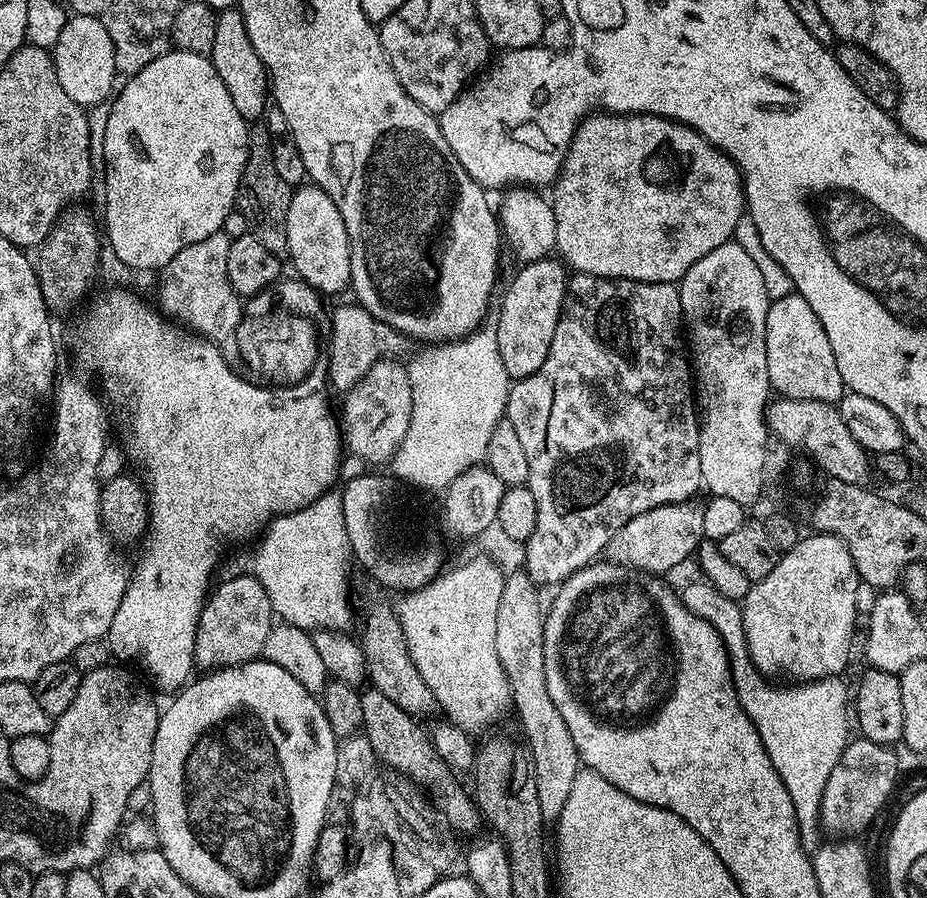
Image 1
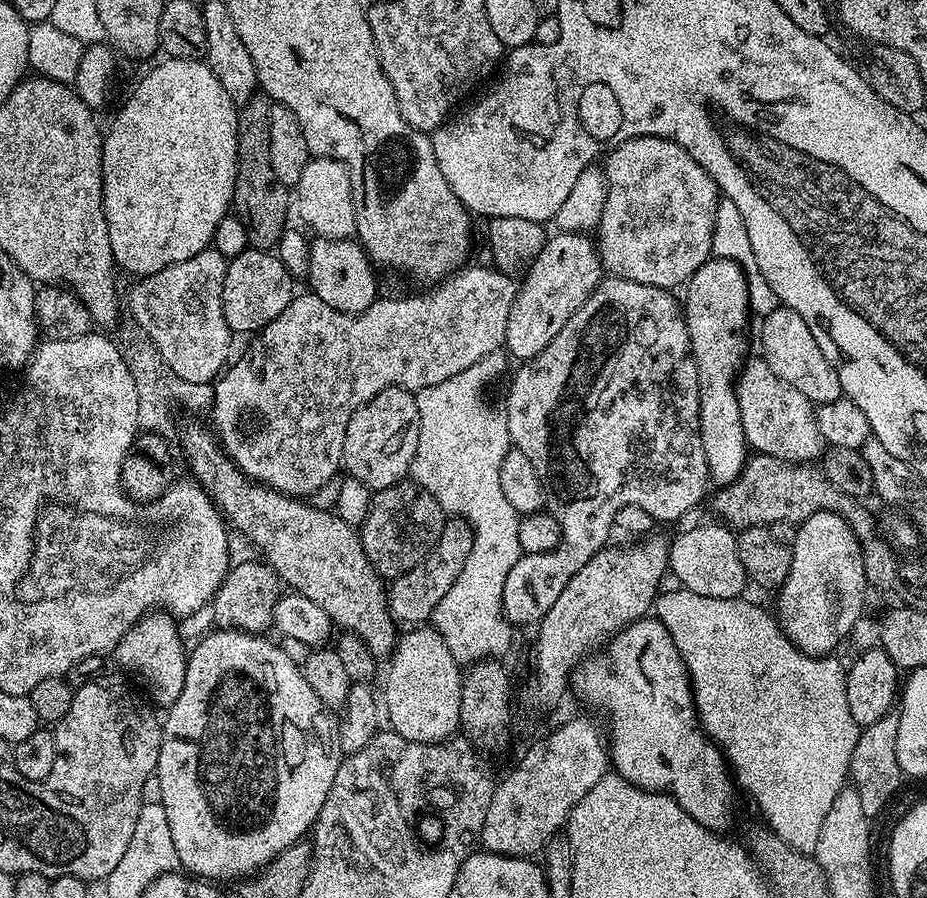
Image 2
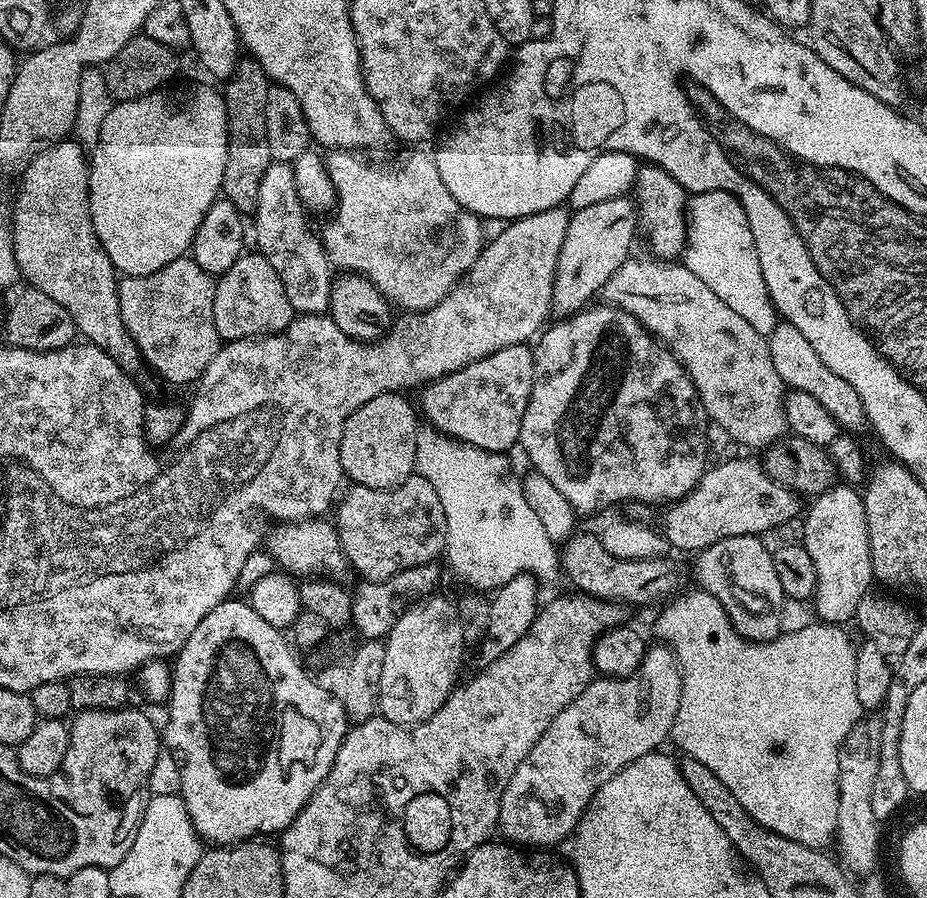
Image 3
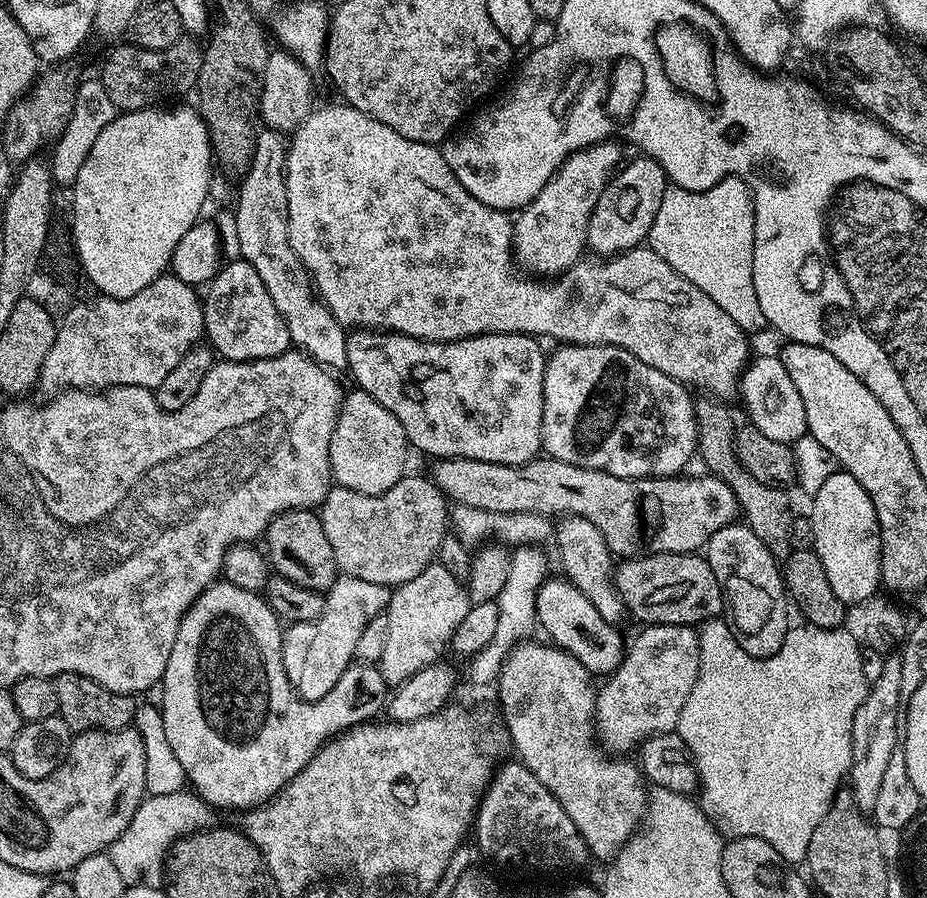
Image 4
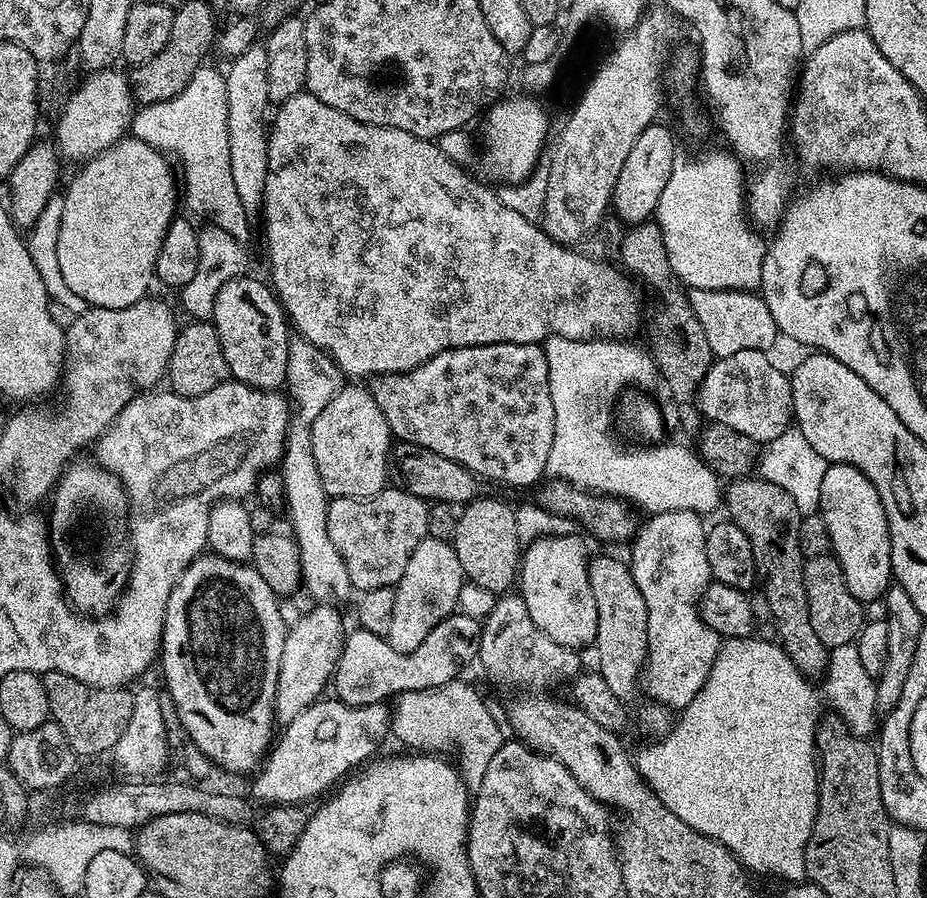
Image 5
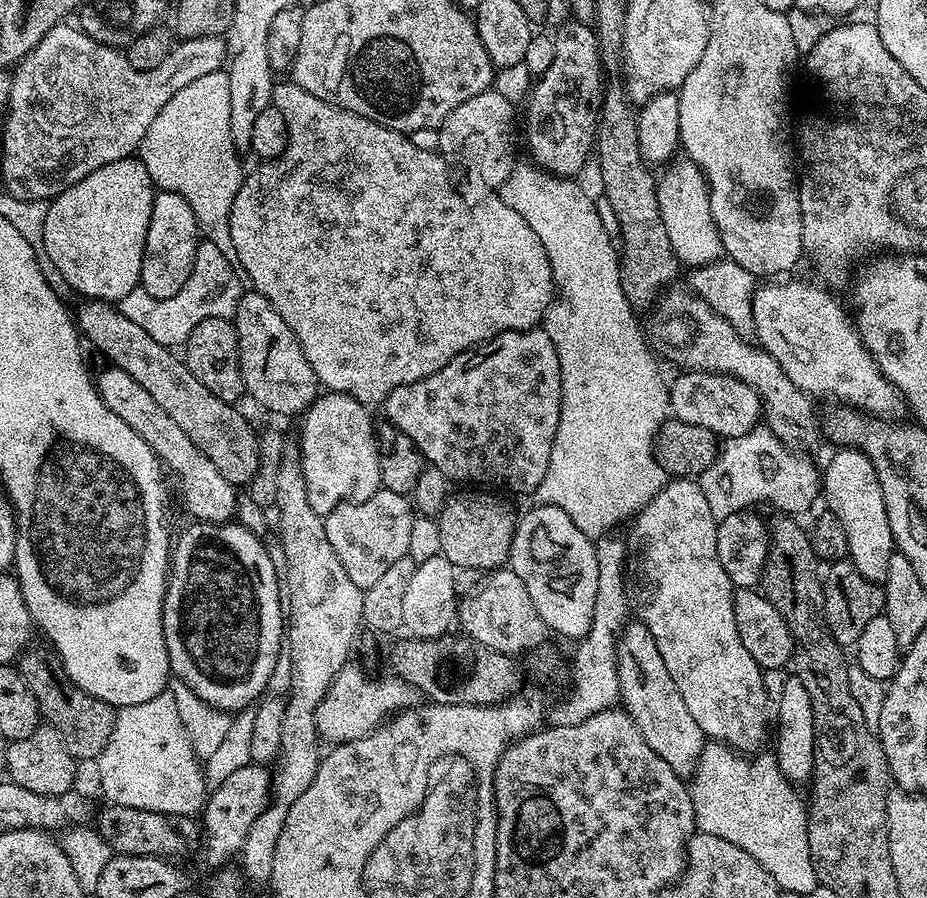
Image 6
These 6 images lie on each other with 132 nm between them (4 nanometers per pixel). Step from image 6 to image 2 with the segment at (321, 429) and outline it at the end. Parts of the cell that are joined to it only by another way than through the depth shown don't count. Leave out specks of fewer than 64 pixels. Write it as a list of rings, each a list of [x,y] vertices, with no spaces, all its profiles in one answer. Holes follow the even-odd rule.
[[[387,388],[382,390],[366,406],[362,406],[350,418],[350,426],[346,426],[346,442],[344,443],[344,458],[342,468],[351,479],[362,482],[370,490],[389,488],[399,484],[410,473],[411,462],[418,450],[419,412],[415,392],[404,388]]]

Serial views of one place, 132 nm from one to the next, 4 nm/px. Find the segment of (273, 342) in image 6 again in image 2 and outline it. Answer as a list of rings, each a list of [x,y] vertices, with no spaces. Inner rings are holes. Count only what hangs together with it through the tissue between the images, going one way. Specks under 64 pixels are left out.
[[[247,247],[242,254],[228,260],[226,282],[222,286],[222,310],[228,329],[240,332],[260,333],[270,322],[290,306],[294,295],[294,277],[286,270],[279,255],[263,248]]]

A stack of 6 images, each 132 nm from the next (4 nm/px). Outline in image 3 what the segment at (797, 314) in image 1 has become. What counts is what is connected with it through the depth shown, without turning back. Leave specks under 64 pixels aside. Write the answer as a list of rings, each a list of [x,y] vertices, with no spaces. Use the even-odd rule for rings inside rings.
[[[783,322],[777,323],[774,331],[767,338],[774,370],[778,370],[785,386],[792,390],[805,391],[806,394],[816,398],[836,419],[841,429],[856,430],[852,428],[865,427],[864,407],[854,386],[850,386],[850,382],[845,382],[844,379],[838,378],[838,374],[834,374],[834,370],[830,370],[830,366],[826,366],[822,362],[822,358],[818,358],[814,346],[810,346],[810,342],[806,342],[804,335],[795,326]]]

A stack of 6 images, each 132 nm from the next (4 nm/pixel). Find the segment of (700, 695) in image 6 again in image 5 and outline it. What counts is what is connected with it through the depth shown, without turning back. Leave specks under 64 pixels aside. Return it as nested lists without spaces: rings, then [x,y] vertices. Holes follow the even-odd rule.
[[[699,512],[655,513],[647,519],[636,541],[635,536],[631,541],[630,559],[632,577],[648,607],[648,658],[642,684],[648,687],[649,701],[682,710],[702,690],[722,643],[722,637],[710,631],[700,617],[698,607],[700,595],[710,583],[710,558],[706,558],[701,539],[706,524],[700,521]]]

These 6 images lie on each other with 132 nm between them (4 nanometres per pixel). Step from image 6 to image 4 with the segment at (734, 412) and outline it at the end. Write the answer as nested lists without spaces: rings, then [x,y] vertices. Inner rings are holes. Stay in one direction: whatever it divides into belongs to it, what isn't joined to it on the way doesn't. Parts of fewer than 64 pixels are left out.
[[[777,355],[751,359],[740,377],[738,394],[744,402],[749,423],[762,431],[766,438],[792,446],[798,438],[807,435],[805,403]]]

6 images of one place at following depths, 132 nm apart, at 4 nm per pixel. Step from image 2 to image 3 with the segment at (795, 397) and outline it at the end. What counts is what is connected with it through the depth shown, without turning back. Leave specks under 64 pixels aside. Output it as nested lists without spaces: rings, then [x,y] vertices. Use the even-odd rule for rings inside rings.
[[[651,254],[633,255],[606,282],[602,296],[607,303],[616,308],[626,310],[645,330],[664,347],[672,351],[686,370],[690,382],[700,395],[702,406],[706,410],[709,421],[716,424],[732,440],[745,444],[748,448],[763,450],[789,431],[787,415],[784,412],[786,386],[774,370],[774,362],[770,358],[770,346],[767,336],[758,334],[754,326],[750,326],[739,314],[734,314],[698,274],[694,274],[683,262],[658,260]]]

